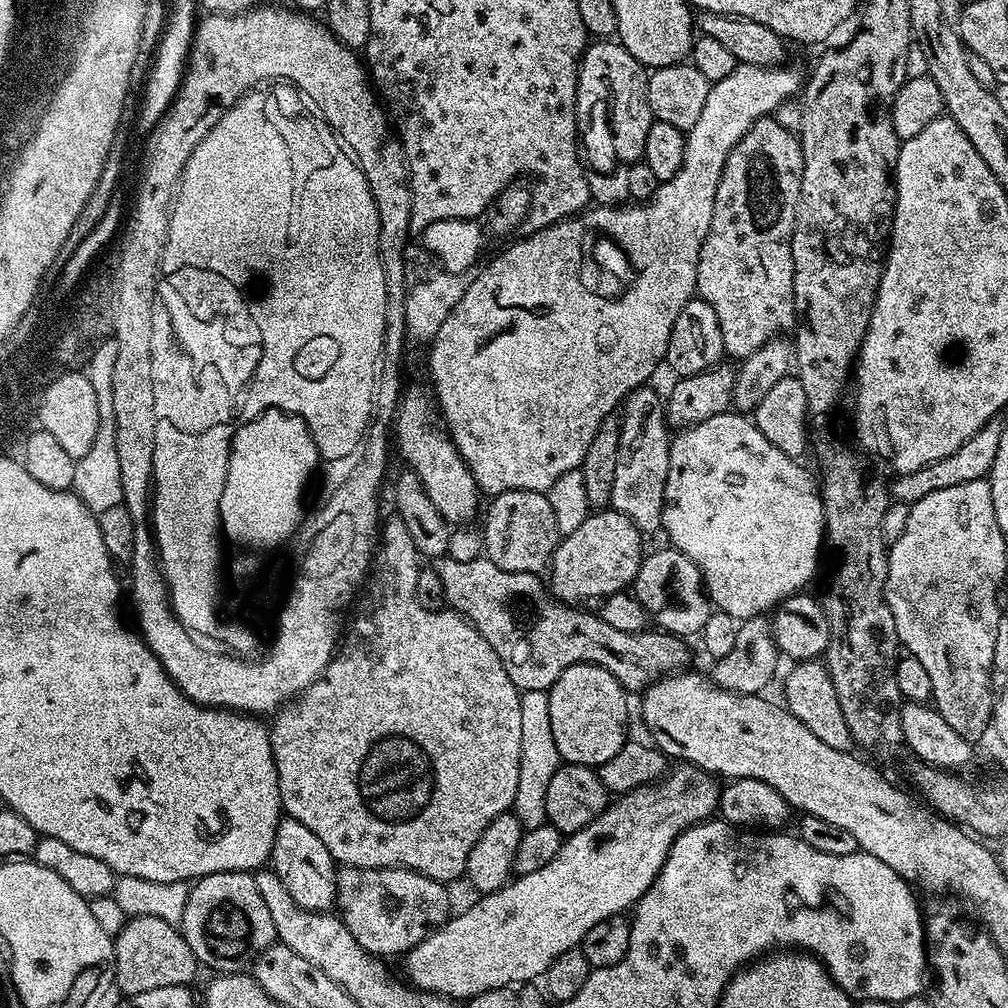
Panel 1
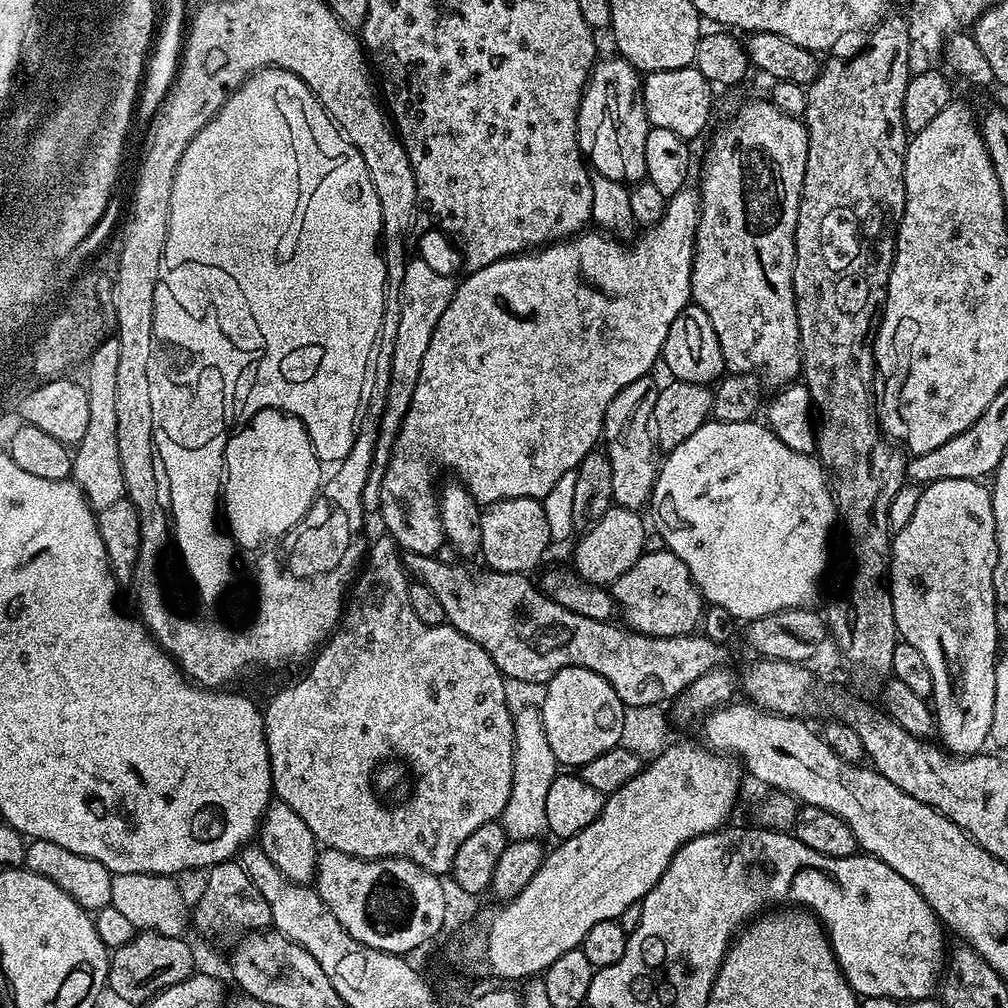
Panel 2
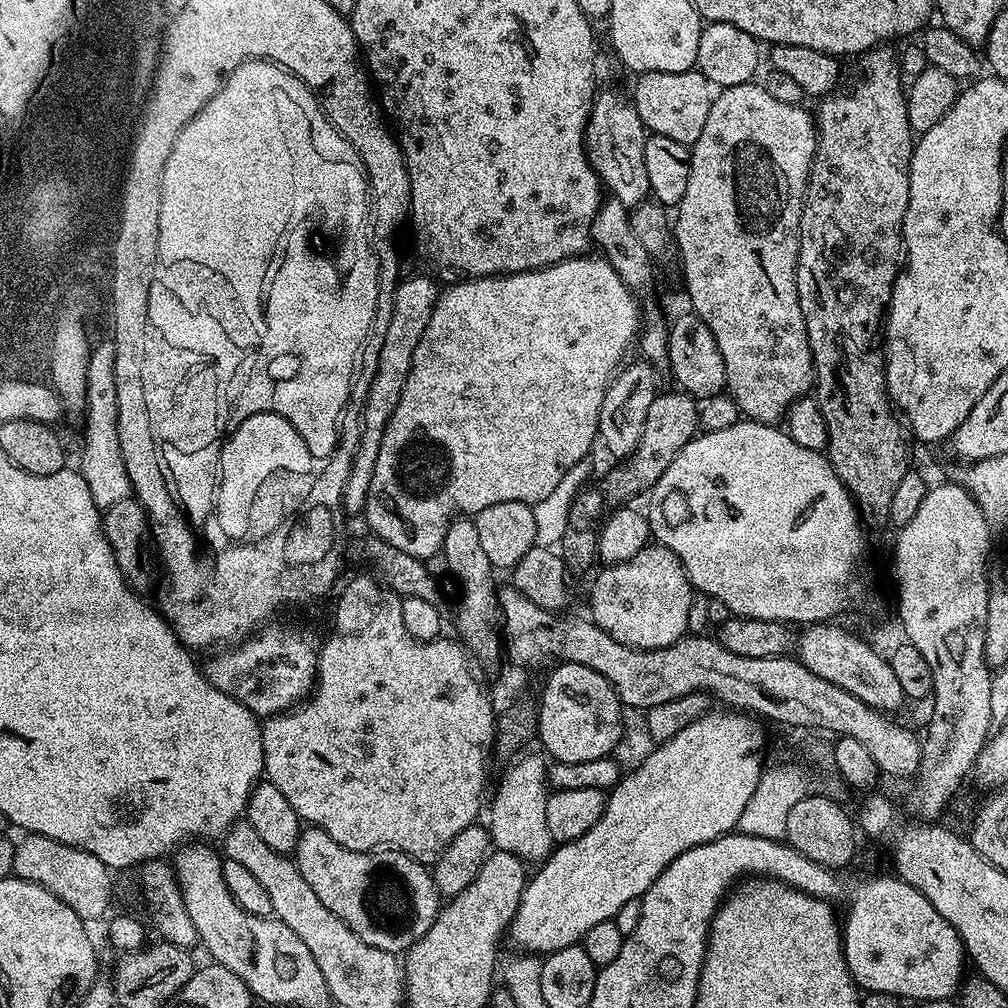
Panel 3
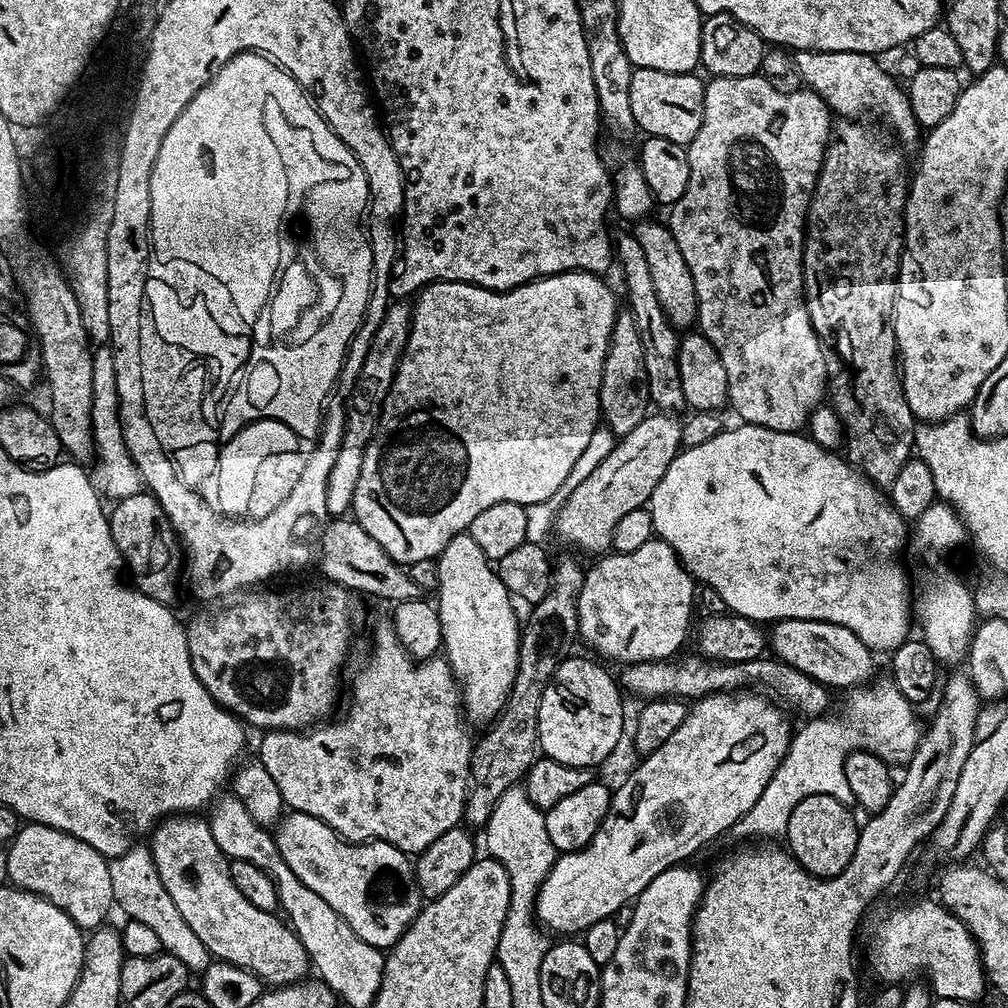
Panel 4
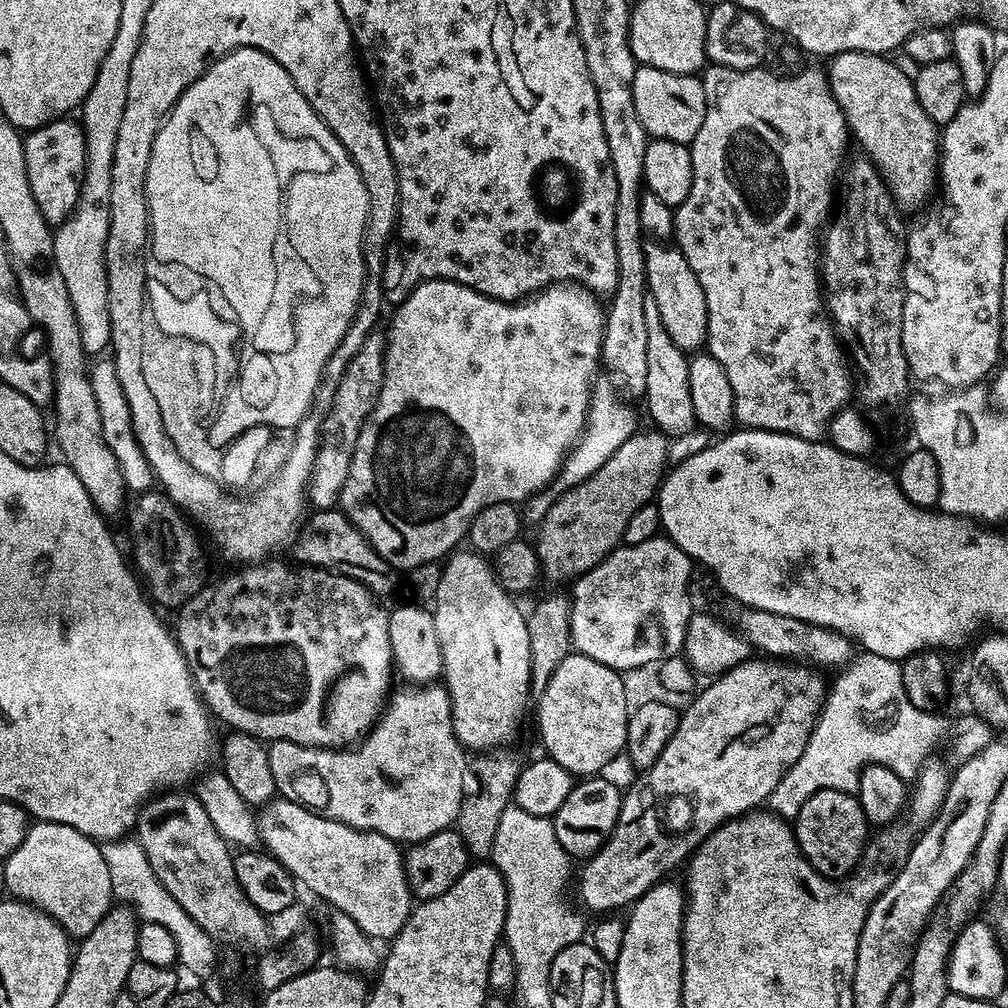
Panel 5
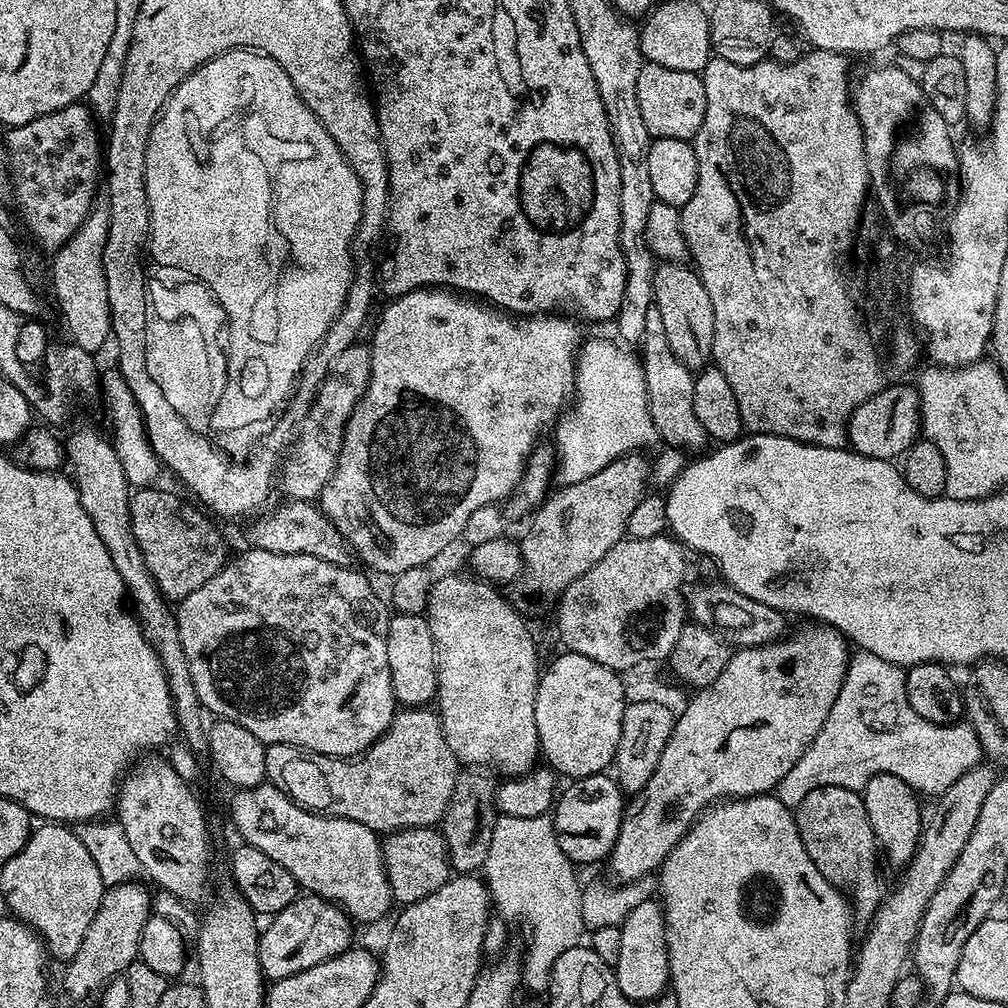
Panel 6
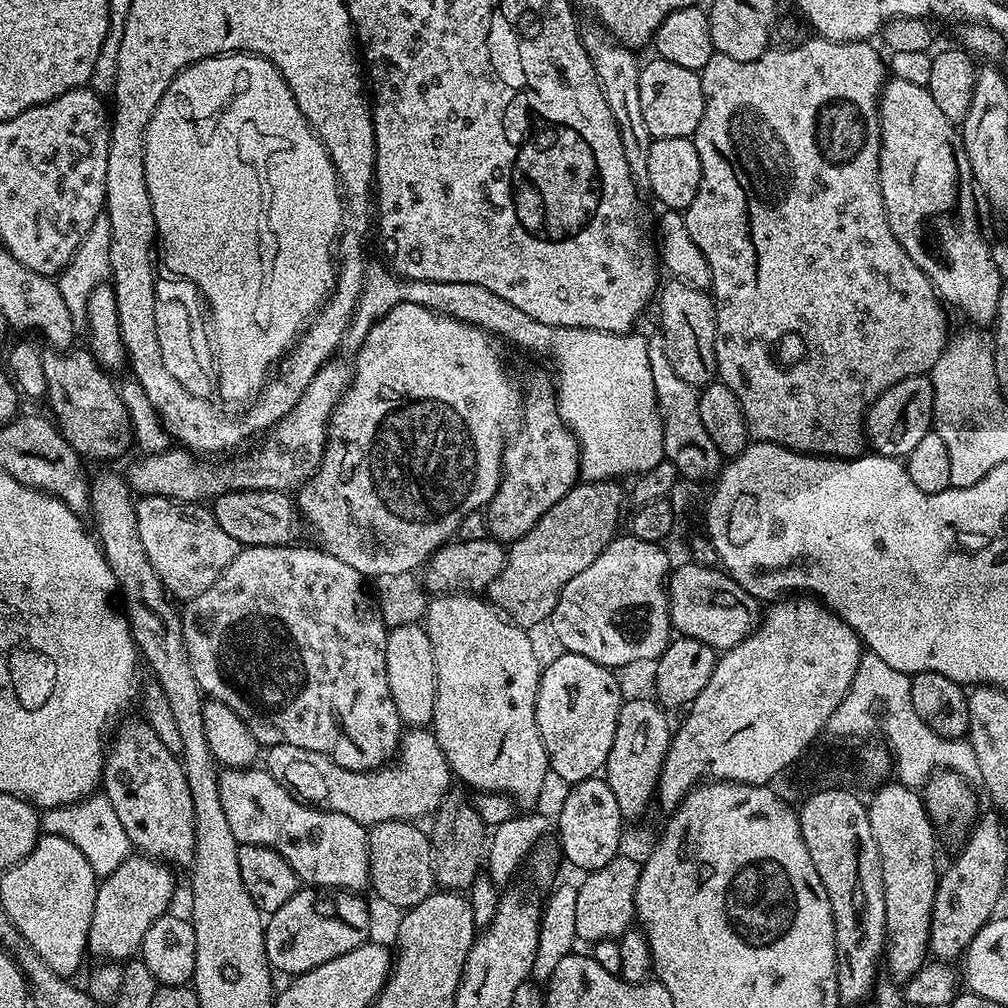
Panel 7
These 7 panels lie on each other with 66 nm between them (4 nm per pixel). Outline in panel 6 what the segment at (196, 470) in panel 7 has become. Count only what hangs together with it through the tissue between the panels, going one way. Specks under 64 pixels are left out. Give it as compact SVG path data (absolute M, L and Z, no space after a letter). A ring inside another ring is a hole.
M353 346L346 349L328 369L328 375L315 389L316 401L307 409L300 428L300 437L296 440L296 449L282 464L284 488L294 500L315 501L320 491L330 482L336 469L340 452L344 449L344 429L352 411L364 397L372 373L372 353L367 347Z

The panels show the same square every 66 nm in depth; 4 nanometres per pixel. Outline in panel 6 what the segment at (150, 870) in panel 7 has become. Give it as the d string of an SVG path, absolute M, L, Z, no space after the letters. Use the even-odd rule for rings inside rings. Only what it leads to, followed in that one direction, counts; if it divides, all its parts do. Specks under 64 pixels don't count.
M139 882L114 885L105 891L98 914L94 914L94 922L90 922L90 930L86 930L86 938L82 938L82 946L78 946L78 954L67 961L64 972L64 992L72 1000L84 1000L87 996L95 997L112 980L123 977L128 967L140 955L140 939L142 926L146 926L148 917L153 915L153 893L148 893Z

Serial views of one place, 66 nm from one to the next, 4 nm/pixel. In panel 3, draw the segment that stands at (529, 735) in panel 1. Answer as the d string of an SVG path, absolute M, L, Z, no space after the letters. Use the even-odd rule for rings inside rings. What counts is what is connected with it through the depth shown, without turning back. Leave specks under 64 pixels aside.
M532 752L529 756L521 755L516 758L521 760L511 761L513 764L509 766L496 788L496 797L492 800L492 817L486 820L486 831L491 843L499 851L514 854L525 862L543 862L554 851L550 826L546 822L546 802L550 795L549 765L545 757L537 752Z

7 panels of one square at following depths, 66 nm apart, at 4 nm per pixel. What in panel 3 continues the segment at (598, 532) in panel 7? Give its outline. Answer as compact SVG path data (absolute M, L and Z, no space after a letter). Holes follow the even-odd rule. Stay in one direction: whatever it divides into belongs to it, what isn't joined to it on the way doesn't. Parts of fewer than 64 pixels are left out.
M679 390L672 392L661 391L650 402L650 414L646 414L646 426L644 434L641 436L638 446L632 455L627 457L617 468L612 468L608 472L608 477L604 480L602 491L609 501L628 502L631 496L647 493L653 484L666 474L666 466L674 462L674 458L697 435L700 428L700 409L697 401L688 393Z

